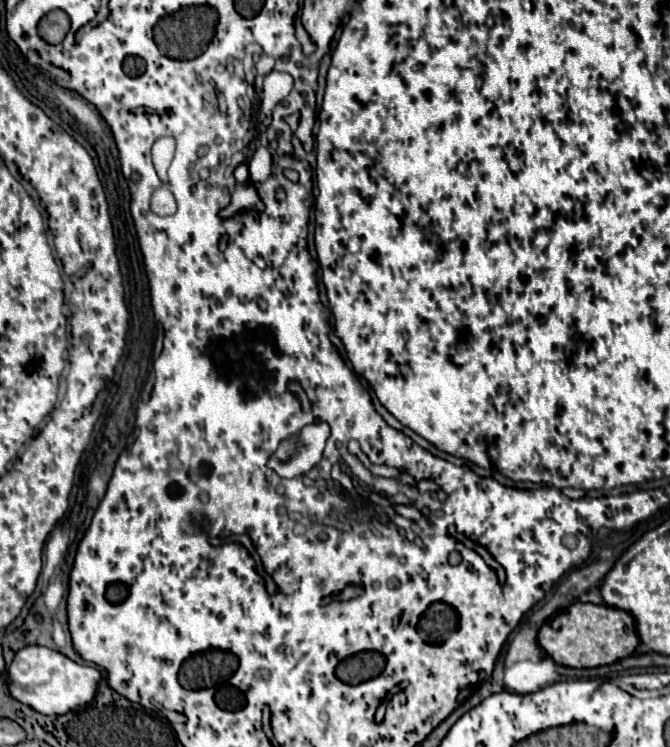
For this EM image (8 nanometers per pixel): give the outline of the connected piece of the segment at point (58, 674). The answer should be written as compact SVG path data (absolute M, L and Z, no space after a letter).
M30 645L16 653L12 665L8 667L8 681L10 681L10 693L20 703L30 705L42 715L64 715L68 711L74 711L78 707L84 707L98 695L98 681L102 679L102 673L92 665L80 665L72 659L68 659L64 653Z

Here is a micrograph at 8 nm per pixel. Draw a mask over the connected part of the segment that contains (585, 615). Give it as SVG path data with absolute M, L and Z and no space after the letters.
M574 603L554 619L542 625L538 633L540 647L548 651L548 655L566 667L600 667L616 663L624 657L630 657L638 645L640 637L636 633L634 617L616 607L594 605L594 603Z

